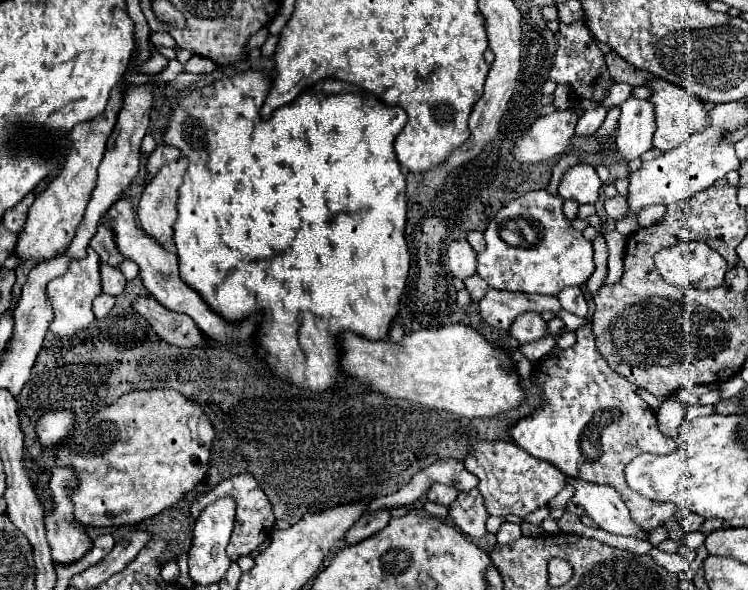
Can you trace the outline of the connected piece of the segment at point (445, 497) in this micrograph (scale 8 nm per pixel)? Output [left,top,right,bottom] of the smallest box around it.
[427,485,457,505]

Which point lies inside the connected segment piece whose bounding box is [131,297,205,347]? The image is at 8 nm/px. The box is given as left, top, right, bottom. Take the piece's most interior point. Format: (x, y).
(177, 329)

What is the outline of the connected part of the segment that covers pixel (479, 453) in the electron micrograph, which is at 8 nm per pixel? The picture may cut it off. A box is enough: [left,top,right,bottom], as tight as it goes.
[465,441,565,517]

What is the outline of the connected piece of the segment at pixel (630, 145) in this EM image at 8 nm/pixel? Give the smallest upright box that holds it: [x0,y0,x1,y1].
[615,99,655,161]

